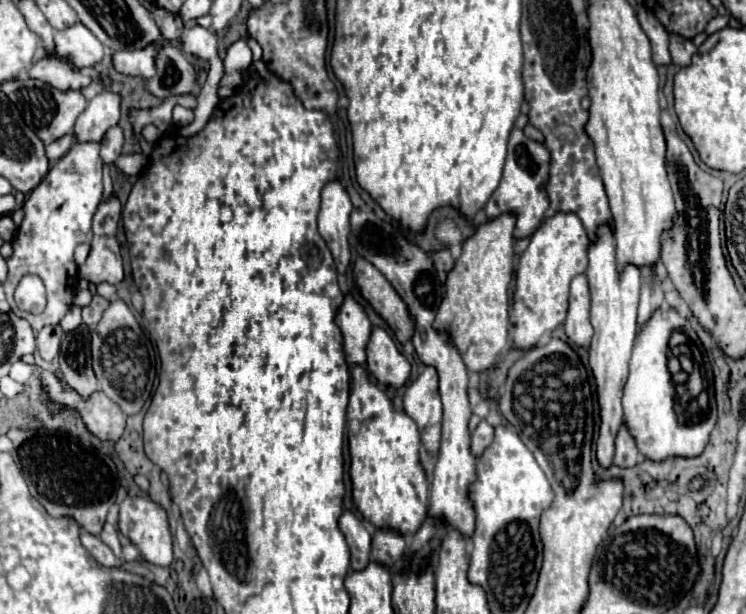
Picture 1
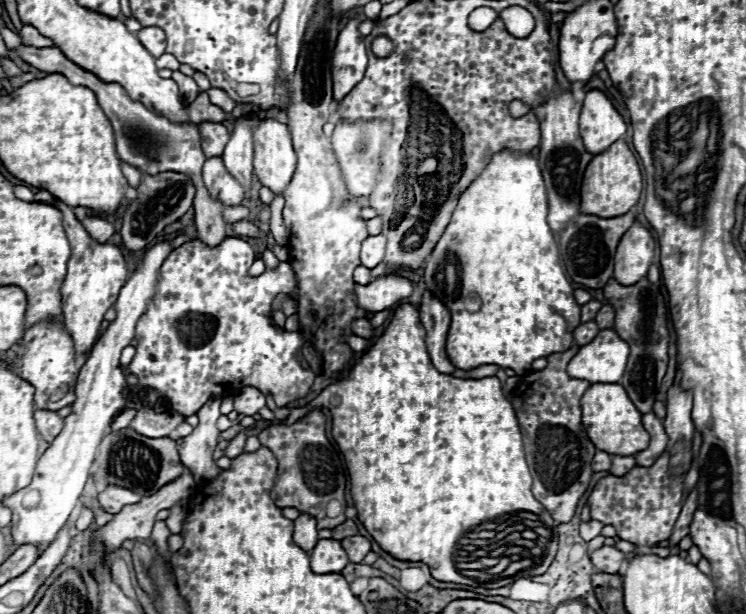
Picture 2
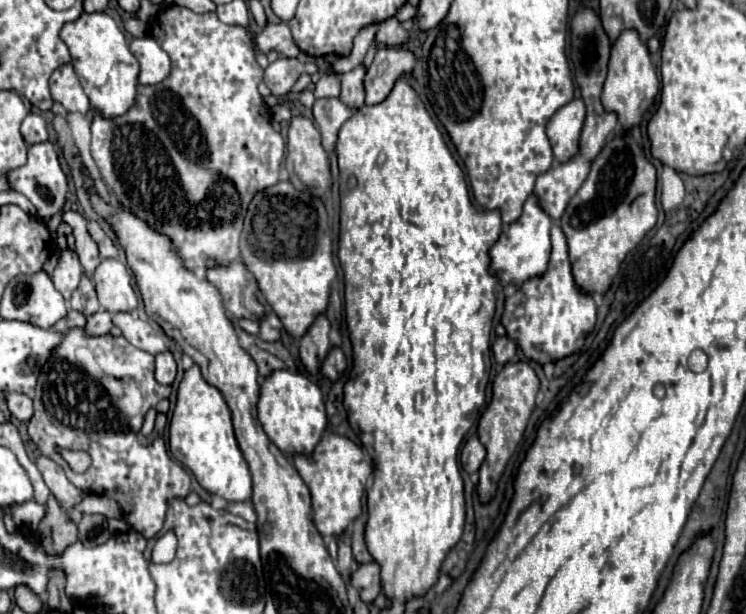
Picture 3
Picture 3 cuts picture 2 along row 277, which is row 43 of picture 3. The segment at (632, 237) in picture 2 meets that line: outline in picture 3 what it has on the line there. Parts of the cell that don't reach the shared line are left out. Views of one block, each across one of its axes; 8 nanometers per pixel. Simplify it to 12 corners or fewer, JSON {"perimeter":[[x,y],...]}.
{"perimeter":[[636,30],[612,46],[604,108],[624,128],[658,94],[650,52]]}

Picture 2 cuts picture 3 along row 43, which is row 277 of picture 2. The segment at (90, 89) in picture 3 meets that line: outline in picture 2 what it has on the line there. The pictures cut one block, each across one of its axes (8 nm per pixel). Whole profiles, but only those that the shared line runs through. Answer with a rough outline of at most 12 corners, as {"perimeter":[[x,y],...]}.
{"perimeter":[[60,200],[72,244],[62,324],[76,354],[94,346],[126,284],[118,246],[96,244]]}

